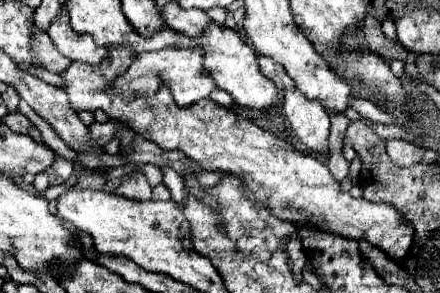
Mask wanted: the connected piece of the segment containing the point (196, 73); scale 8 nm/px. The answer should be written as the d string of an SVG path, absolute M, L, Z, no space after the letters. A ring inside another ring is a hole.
M163 48L159 52L141 52L135 56L133 64L127 68L123 76L115 80L115 90L121 94L147 94L155 92L159 86L167 84L175 102L183 108L195 104L197 100L209 98L209 94L217 88L211 74L203 70L203 50L199 48Z

